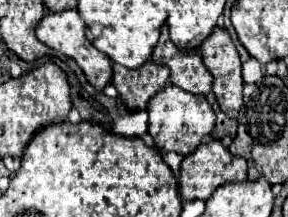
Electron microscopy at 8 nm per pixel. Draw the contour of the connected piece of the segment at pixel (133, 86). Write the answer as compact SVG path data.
M147 60L143 66L131 70L113 64L113 84L119 90L121 100L131 110L145 110L147 102L167 84L169 70L163 64Z

